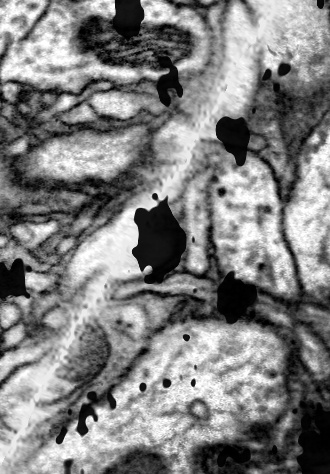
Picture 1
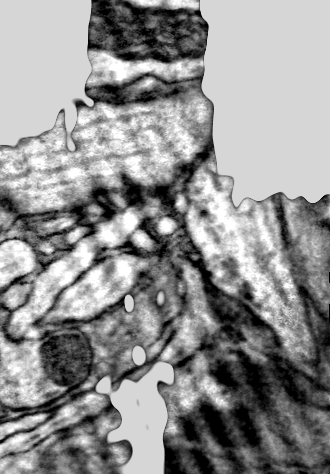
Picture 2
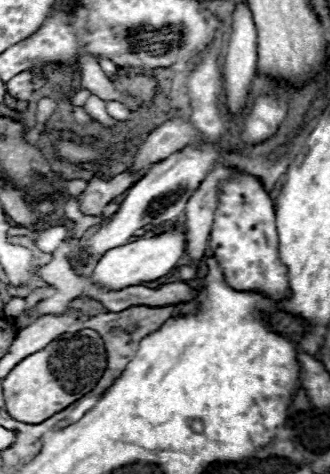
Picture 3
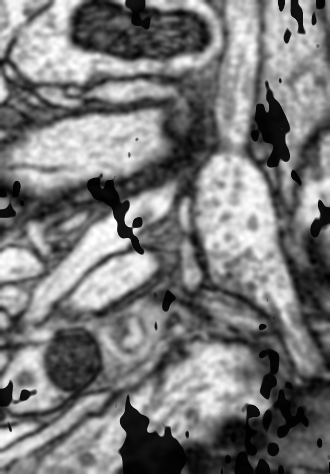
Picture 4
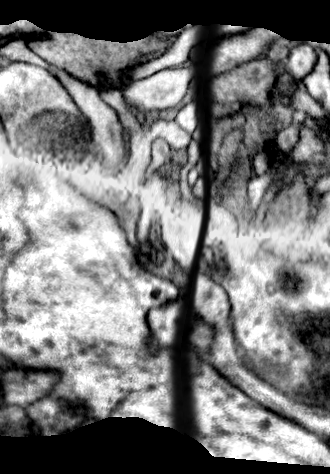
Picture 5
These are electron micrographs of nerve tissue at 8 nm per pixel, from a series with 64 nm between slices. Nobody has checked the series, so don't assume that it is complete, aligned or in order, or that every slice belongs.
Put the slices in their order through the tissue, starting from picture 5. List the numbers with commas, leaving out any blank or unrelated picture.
5, 3, 1, 4, 2

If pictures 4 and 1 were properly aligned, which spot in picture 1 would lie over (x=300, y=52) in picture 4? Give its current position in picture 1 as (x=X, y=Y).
(x=305, y=42)

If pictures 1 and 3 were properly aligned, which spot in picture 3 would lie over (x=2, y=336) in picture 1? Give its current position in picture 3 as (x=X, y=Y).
(x=7, y=326)

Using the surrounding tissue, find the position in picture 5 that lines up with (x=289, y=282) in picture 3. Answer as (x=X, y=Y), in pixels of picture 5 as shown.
(x=149, y=364)

